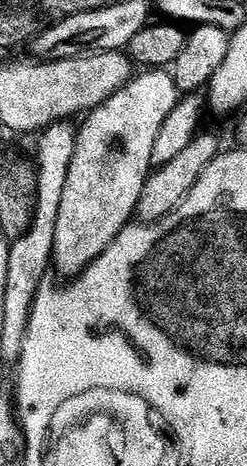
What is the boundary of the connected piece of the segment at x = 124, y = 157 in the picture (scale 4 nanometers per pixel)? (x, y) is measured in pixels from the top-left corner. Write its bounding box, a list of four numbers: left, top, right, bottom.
[53,67,179,271]

